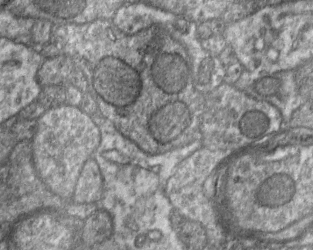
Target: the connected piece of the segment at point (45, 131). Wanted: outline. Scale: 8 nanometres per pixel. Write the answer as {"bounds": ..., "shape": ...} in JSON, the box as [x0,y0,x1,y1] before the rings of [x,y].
{"bounds":[32,104,101,201],"shape":[[[63,104],[48,109],[37,119],[38,131],[32,139],[33,162],[47,187],[66,201],[72,201],[85,162],[93,157],[101,142],[101,130],[94,116],[81,106]]]}

